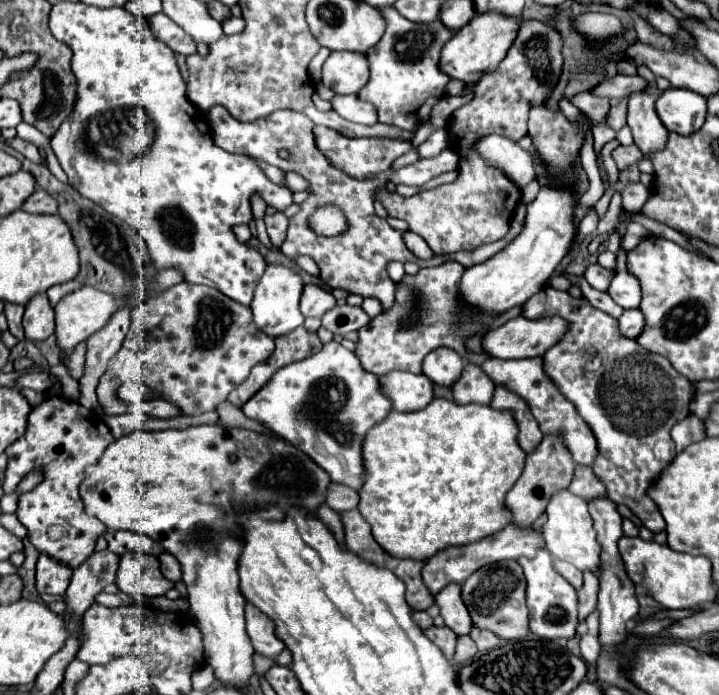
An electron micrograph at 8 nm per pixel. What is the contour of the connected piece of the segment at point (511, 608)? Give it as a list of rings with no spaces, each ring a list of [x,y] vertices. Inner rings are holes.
[[[497,561],[495,565],[485,565],[477,569],[465,583],[463,583],[463,601],[471,613],[473,625],[479,629],[489,629],[501,639],[519,639],[529,635],[529,611],[525,605],[525,575],[517,561]]]

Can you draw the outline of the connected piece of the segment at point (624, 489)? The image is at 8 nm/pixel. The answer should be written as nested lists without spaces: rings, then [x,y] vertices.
[[[545,287],[523,305],[523,317],[527,319],[551,315],[567,319],[571,327],[565,337],[543,355],[543,367],[553,379],[553,383],[559,387],[559,391],[577,407],[579,415],[589,423],[599,441],[599,457],[593,463],[595,475],[607,485],[607,497],[611,501],[627,505],[651,533],[665,531],[663,515],[659,513],[655,501],[649,497],[647,489],[655,483],[663,469],[671,465],[677,455],[669,431],[675,423],[683,421],[689,415],[689,403],[693,399],[691,381],[687,381],[687,377],[675,371],[667,357],[643,349],[635,339],[623,337],[623,333],[619,333],[619,321],[595,309],[585,297],[577,299],[571,297],[567,291]]]

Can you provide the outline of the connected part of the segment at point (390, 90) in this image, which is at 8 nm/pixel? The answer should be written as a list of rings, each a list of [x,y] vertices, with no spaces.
[[[393,7],[379,9],[381,17],[385,19],[385,33],[375,47],[367,51],[371,79],[359,91],[359,99],[371,103],[377,113],[379,121],[387,125],[397,125],[405,131],[417,131],[421,121],[421,107],[429,103],[431,107],[441,99],[445,93],[445,85],[449,81],[437,67],[441,47],[451,39],[451,31],[443,27],[441,21],[433,23],[411,23]]]

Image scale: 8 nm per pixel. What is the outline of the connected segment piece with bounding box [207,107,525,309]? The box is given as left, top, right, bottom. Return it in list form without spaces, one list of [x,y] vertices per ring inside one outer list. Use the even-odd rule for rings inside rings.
[[[211,107],[207,111],[207,121],[211,125],[211,133],[215,143],[229,151],[229,153],[241,153],[241,155],[251,155],[257,157],[261,161],[267,161],[271,165],[281,167],[283,171],[297,171],[299,175],[303,175],[309,183],[311,183],[311,197],[301,203],[301,211],[289,219],[289,229],[287,229],[287,239],[281,245],[281,251],[289,257],[299,257],[299,255],[309,255],[317,261],[319,269],[321,269],[321,279],[337,289],[347,289],[349,293],[359,293],[363,297],[377,297],[383,303],[383,309],[389,309],[393,305],[393,295],[395,295],[395,283],[389,279],[385,265],[389,261],[413,261],[419,267],[435,267],[441,265],[447,259],[459,261],[465,267],[477,265],[487,261],[489,257],[493,257],[497,251],[501,251],[521,229],[523,217],[525,217],[525,205],[519,203],[517,211],[513,215],[511,221],[511,231],[507,233],[507,237],[503,241],[497,243],[489,243],[489,245],[481,245],[479,249],[473,251],[459,251],[459,253],[451,253],[451,255],[433,255],[429,261],[425,259],[417,259],[401,241],[401,233],[391,229],[389,223],[385,219],[379,219],[373,211],[373,191],[379,187],[385,187],[387,181],[393,181],[395,185],[403,183],[403,185],[425,185],[429,179],[445,173],[445,171],[453,171],[457,169],[457,153],[451,149],[443,149],[441,155],[431,157],[431,159],[419,159],[413,165],[407,165],[399,171],[385,171],[379,173],[371,179],[351,179],[349,175],[345,175],[339,169],[333,169],[329,165],[329,161],[317,151],[315,141],[313,141],[313,123],[295,111],[273,111],[269,117],[251,121],[251,123],[241,123],[237,119],[233,119],[223,107]],[[287,149],[289,151],[289,159],[281,159],[279,151]],[[319,205],[335,205],[343,211],[343,215],[347,217],[347,231],[335,235],[335,237],[323,237],[319,233],[315,233],[309,227],[307,217],[311,217],[311,213],[315,213],[315,209],[319,209]]]

